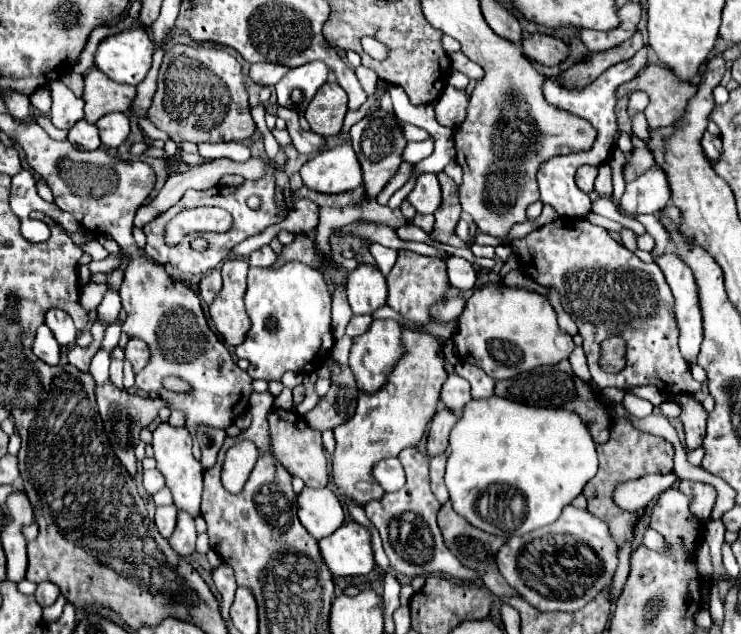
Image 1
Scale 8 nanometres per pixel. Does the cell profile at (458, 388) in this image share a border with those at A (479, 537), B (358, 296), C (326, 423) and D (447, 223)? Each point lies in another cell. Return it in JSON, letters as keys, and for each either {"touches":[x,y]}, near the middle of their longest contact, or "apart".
{"A":"apart","B":"apart","C":"apart","D":"apart"}

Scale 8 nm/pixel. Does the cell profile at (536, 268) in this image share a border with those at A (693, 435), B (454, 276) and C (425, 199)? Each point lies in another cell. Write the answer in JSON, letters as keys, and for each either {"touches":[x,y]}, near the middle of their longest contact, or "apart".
{"A":{"touches":[684,393]},"B":"apart","C":"apart"}

